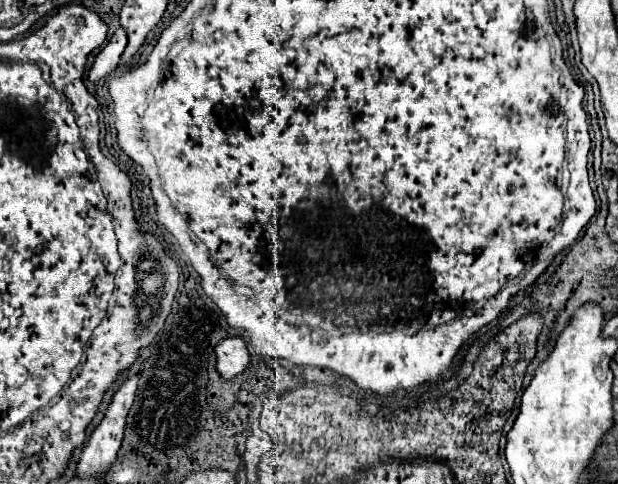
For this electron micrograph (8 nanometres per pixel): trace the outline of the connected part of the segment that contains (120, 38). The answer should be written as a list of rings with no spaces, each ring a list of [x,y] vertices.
[[[117,28],[113,38],[105,44],[105,48],[95,56],[93,68],[89,72],[89,80],[91,82],[99,82],[103,78],[107,78],[117,66],[119,66],[119,58],[123,54],[127,46],[127,32],[123,28]]]

